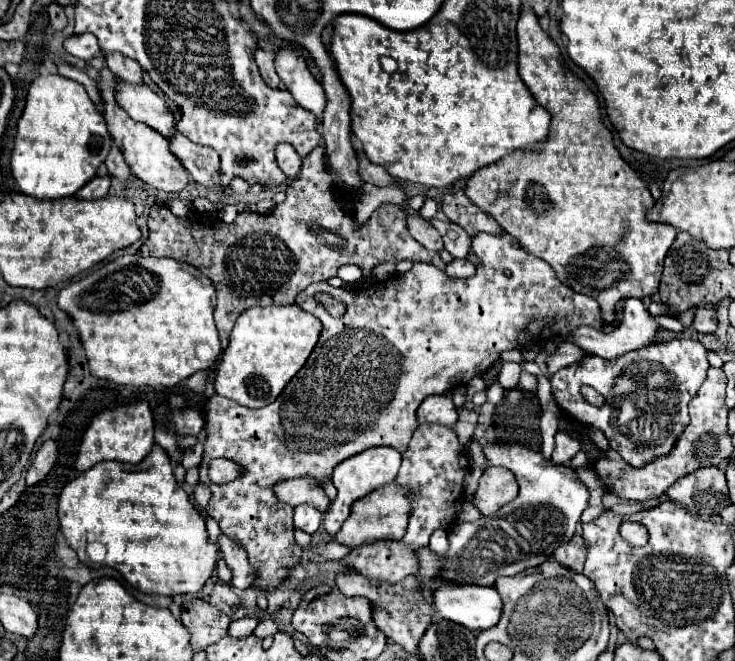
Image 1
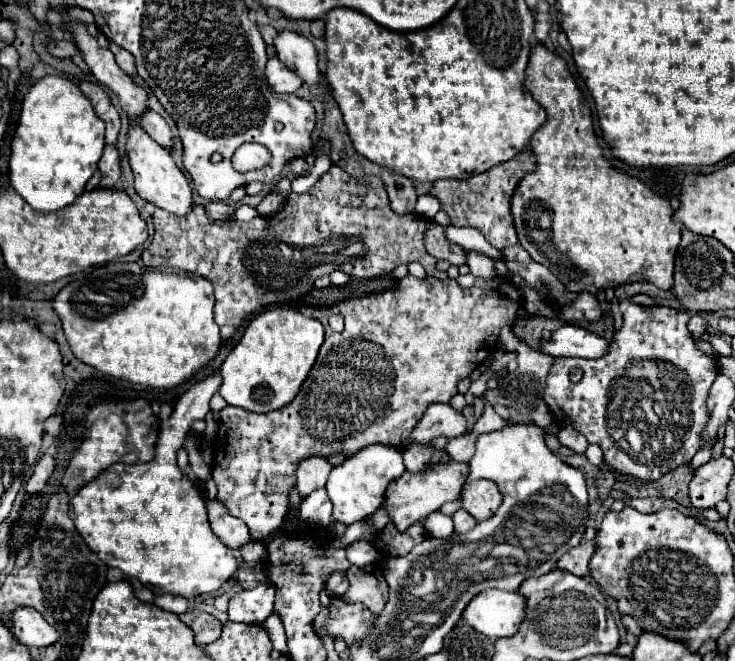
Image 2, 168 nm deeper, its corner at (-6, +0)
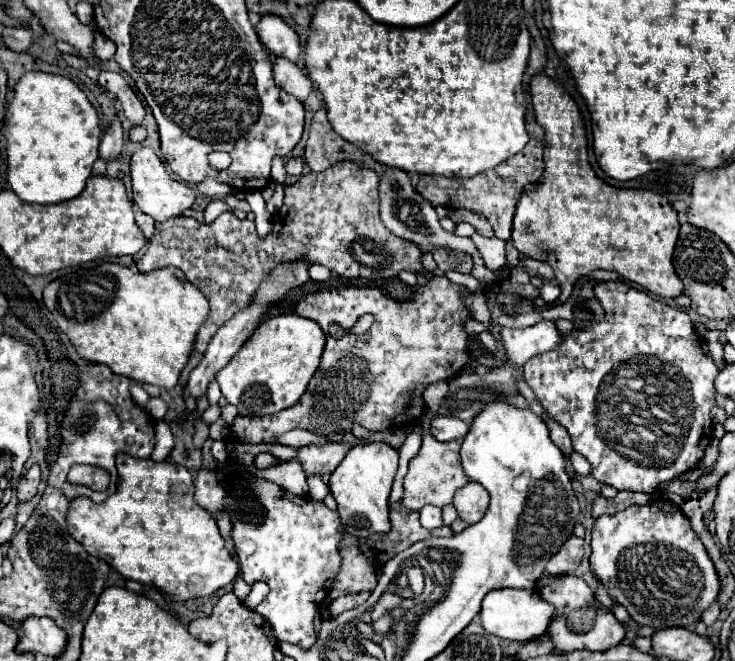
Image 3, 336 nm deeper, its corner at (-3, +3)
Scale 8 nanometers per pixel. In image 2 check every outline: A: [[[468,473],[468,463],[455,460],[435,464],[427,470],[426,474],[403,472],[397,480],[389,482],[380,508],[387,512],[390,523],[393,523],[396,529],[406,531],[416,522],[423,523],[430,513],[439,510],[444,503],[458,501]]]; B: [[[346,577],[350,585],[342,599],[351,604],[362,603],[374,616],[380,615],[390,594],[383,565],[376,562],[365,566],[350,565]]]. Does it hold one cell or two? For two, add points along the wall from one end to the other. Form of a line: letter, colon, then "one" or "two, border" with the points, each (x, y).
A: one
B: one

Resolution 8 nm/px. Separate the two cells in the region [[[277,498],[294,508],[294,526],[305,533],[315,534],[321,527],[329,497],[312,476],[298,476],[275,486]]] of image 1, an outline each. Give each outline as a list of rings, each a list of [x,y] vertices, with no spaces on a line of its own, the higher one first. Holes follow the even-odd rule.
[[[312,476],[293,477],[278,483],[274,490],[280,501],[288,503],[293,508],[302,503],[307,503],[313,504],[313,506],[325,512],[330,503],[322,486],[318,485],[317,480]]]
[[[302,503],[298,507],[294,507],[294,526],[313,535],[321,527],[323,514],[324,512],[313,504]]]

